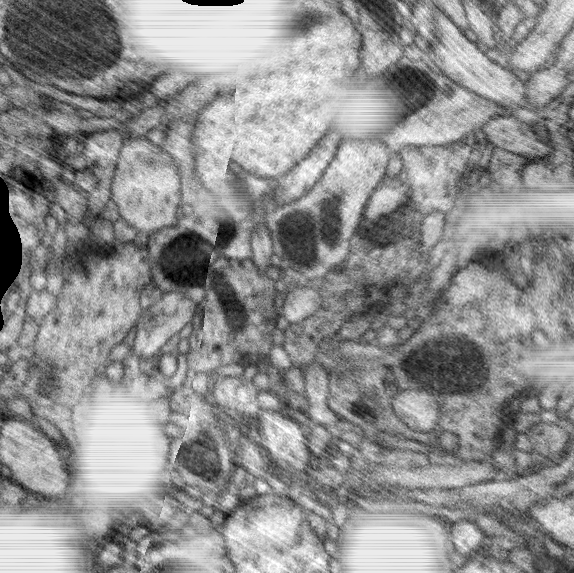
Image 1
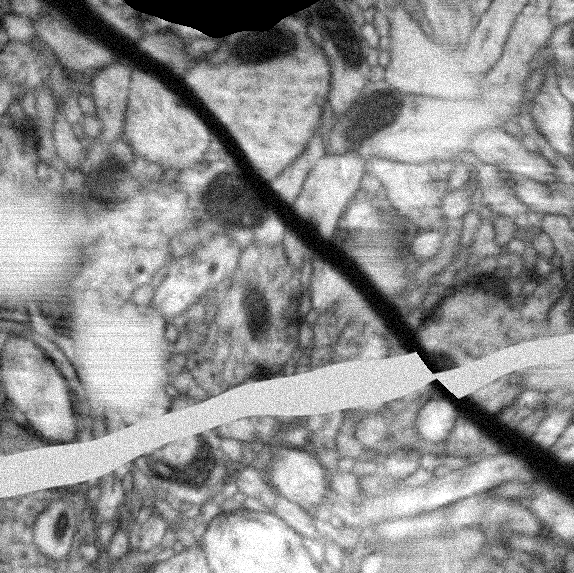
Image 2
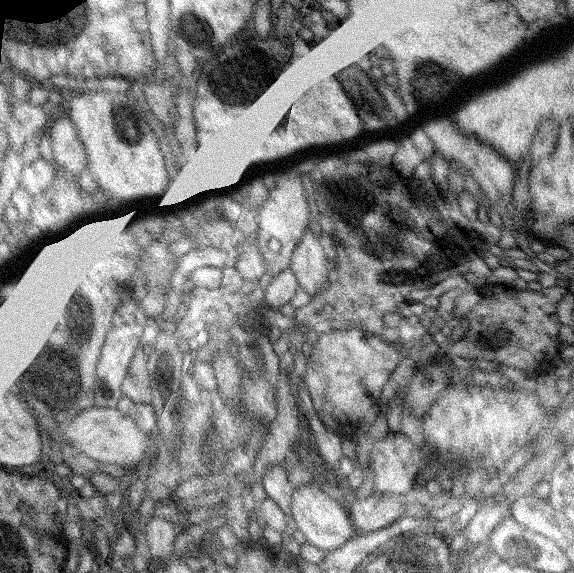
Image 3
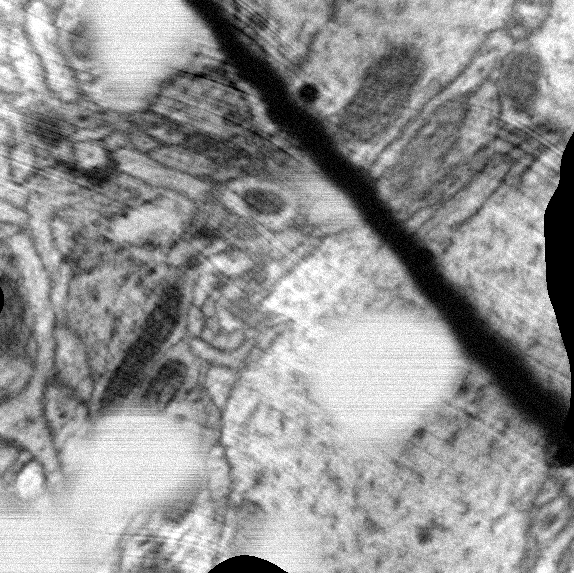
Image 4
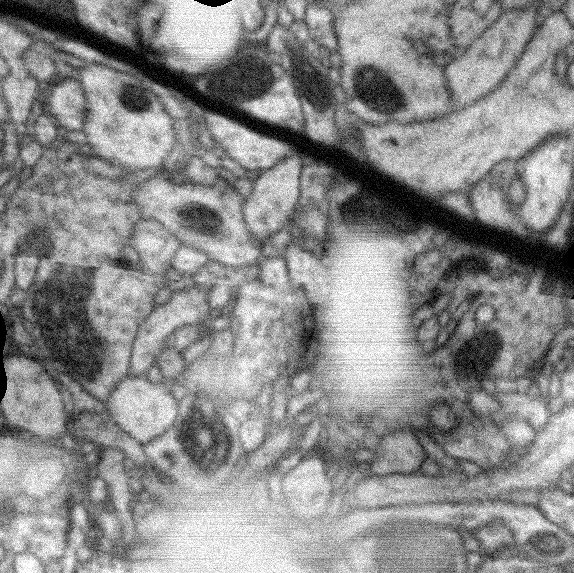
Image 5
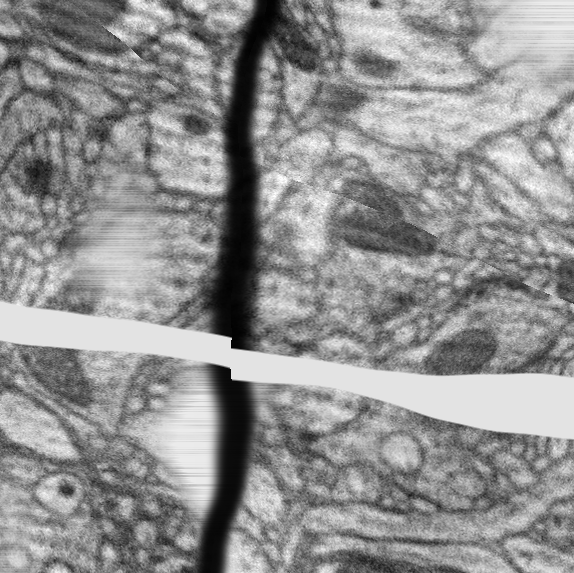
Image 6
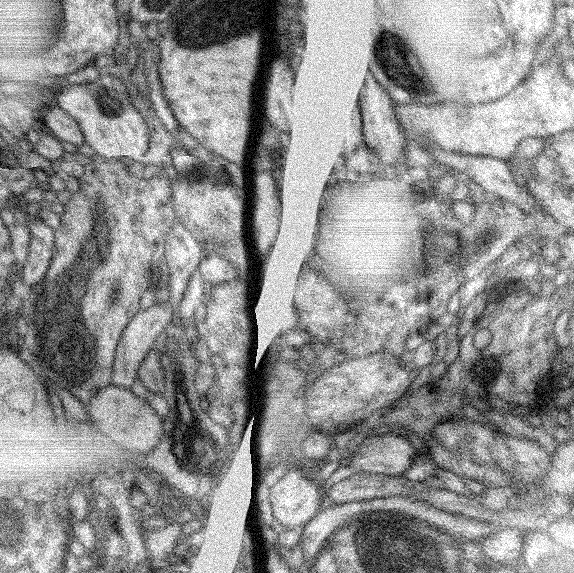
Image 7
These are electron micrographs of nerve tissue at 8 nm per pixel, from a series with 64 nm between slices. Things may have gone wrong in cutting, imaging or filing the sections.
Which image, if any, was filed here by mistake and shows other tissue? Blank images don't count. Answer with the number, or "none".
4

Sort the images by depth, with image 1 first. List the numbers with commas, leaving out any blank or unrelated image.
1, 2, 6, 5, 7, 3

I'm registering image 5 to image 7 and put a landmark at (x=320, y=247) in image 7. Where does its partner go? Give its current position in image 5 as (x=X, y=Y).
(x=300, y=206)

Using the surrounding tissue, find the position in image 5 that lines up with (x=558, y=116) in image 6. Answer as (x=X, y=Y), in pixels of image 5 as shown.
(x=535, y=151)

